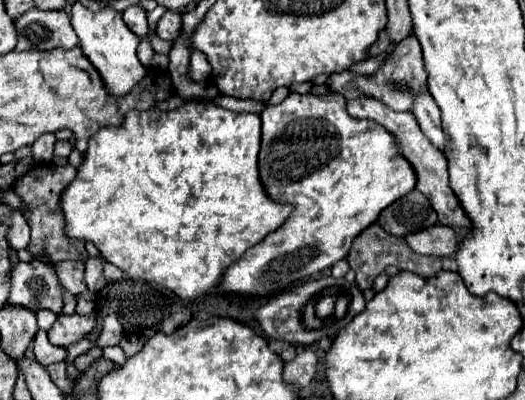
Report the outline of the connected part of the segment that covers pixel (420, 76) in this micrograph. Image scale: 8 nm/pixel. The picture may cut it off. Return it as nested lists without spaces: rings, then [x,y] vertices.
[[[410,35],[394,47],[394,53],[380,65],[380,69],[374,75],[364,77],[364,75],[354,75],[352,71],[332,73],[330,79],[326,81],[326,85],[332,93],[340,93],[348,101],[356,99],[358,95],[368,95],[368,97],[374,97],[374,99],[382,101],[384,105],[388,105],[394,111],[410,111],[414,97],[420,91],[428,89],[426,87],[426,71],[424,71],[424,57],[422,57],[420,43],[414,35]]]

